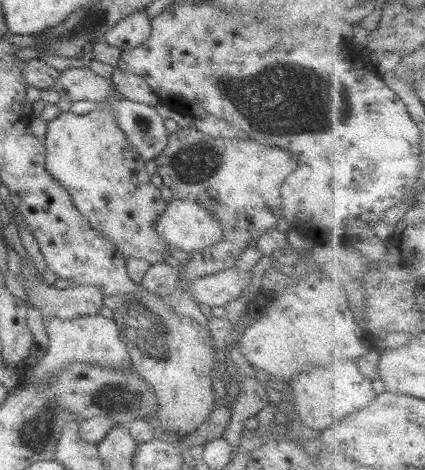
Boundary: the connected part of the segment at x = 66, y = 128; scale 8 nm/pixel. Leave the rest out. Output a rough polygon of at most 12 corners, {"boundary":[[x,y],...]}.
{"boundary":[[109,107],[47,121],[45,169],[122,253],[166,208]]}

